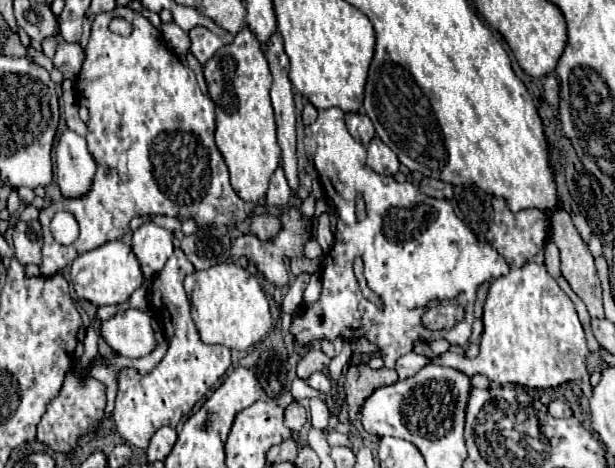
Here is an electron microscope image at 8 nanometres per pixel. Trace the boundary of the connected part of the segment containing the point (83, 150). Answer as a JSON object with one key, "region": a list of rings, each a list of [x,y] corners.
{"region":[[[69,128],[63,130],[55,146],[55,162],[57,184],[63,196],[73,198],[87,194],[95,174],[95,160],[87,150],[85,138]]]}

